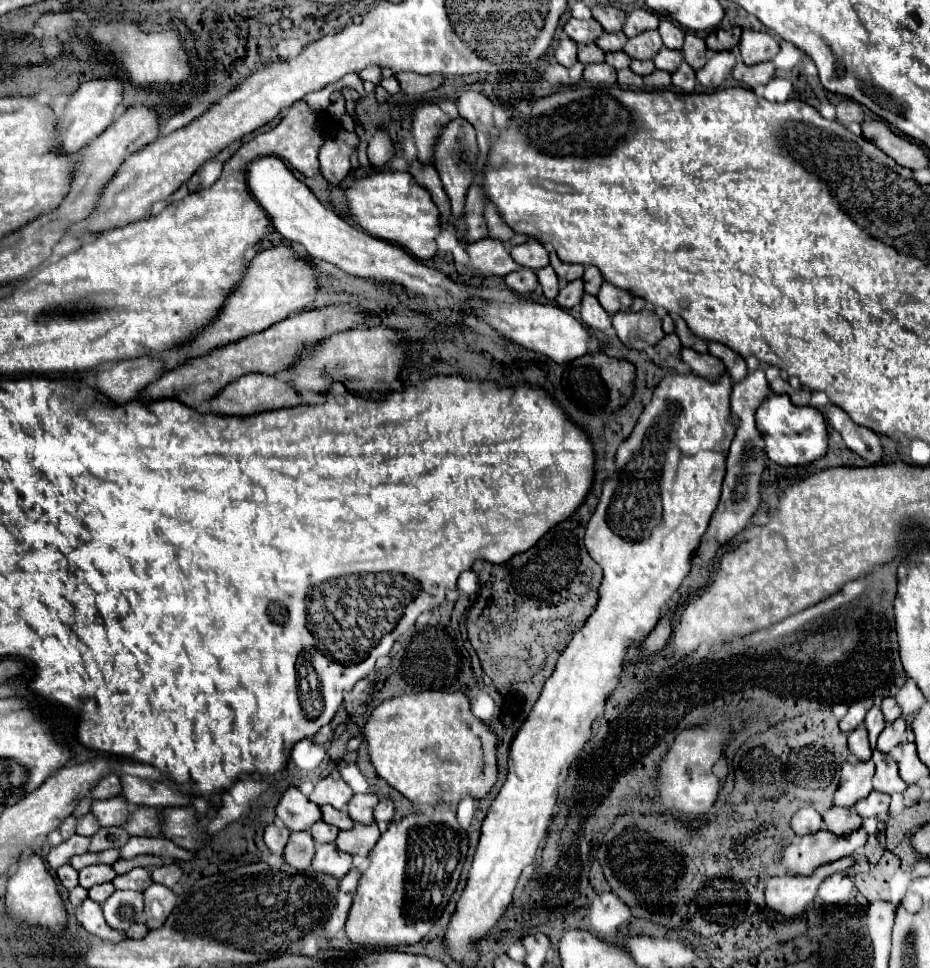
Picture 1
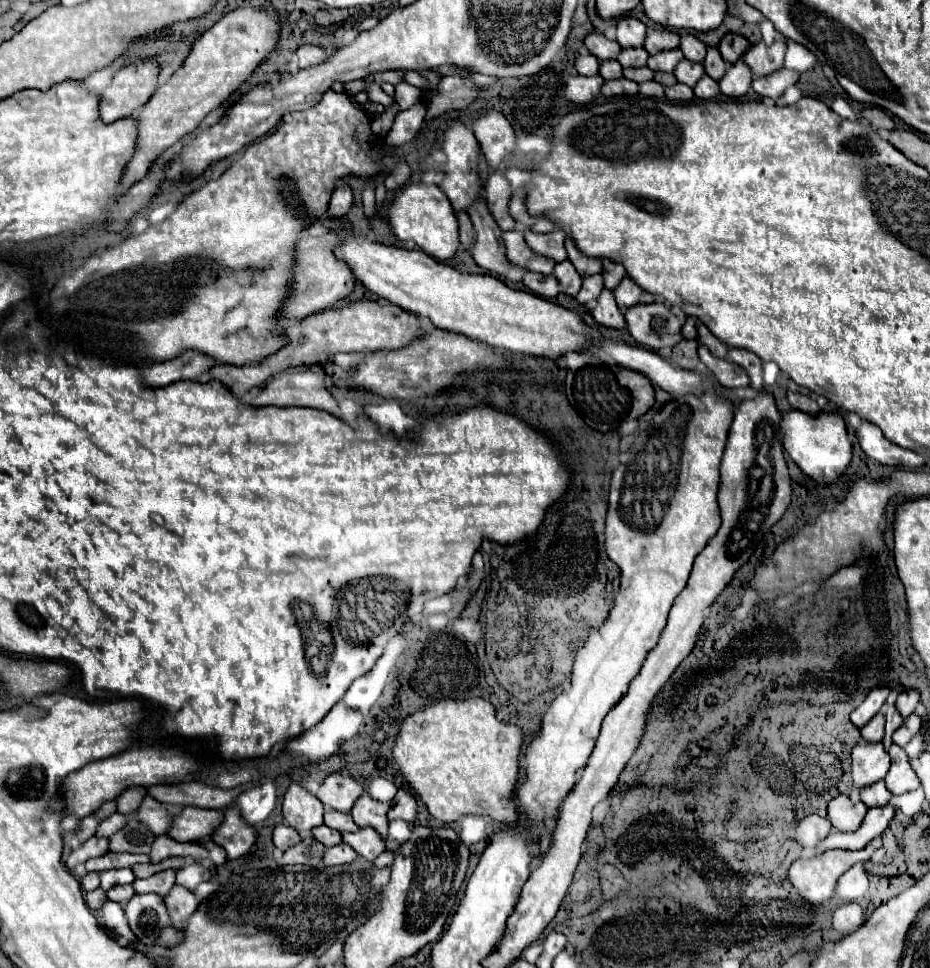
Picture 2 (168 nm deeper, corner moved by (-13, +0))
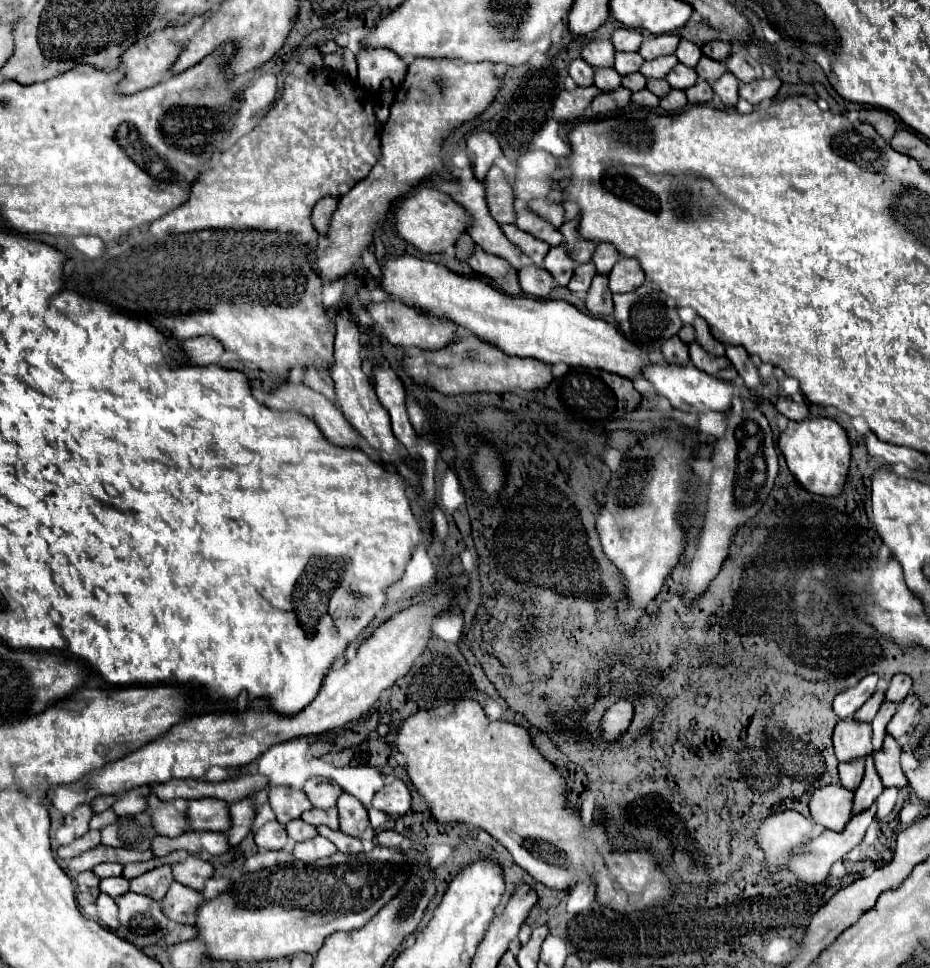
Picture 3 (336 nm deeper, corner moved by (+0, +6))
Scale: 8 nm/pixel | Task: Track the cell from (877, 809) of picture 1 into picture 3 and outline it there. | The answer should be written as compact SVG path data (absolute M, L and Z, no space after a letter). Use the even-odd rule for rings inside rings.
M856 758L856 762L840 762L838 772L840 772L842 786L848 790L856 790L864 776L864 760Z

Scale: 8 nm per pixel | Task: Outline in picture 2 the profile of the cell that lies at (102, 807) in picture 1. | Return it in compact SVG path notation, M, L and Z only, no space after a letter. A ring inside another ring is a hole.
M145 796L141 808L137 812L133 812L133 816L137 820L141 820L145 826L149 826L155 836L165 834L171 824L171 814L165 810L165 806L161 802L153 800L151 796Z

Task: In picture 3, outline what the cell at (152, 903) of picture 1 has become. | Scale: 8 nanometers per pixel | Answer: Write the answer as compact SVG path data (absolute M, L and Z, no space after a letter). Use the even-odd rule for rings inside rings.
M174 882L168 894L164 896L164 900L160 902L160 906L162 906L162 912L170 920L194 926L196 924L196 906L200 906L200 902L204 902L204 896L200 892Z

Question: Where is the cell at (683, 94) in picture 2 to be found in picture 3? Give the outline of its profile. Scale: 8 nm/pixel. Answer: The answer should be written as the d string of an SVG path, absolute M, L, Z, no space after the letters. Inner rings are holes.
M672 90L666 98L660 100L660 108L666 110L668 114L674 114L686 106L688 106L688 100L686 100L686 94L682 90Z

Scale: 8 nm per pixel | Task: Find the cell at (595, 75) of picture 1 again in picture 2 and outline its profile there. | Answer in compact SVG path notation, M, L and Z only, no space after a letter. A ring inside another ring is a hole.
M617 78L617 80L605 80L601 88L603 96L619 96L619 94L637 94L637 84L627 78Z

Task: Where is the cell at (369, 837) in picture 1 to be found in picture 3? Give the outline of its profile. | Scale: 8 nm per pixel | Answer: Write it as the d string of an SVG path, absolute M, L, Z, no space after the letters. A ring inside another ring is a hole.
M318 826L316 830L320 836L328 838L342 854L360 854L362 852L362 842L358 838L346 836L340 830L330 830L328 826Z

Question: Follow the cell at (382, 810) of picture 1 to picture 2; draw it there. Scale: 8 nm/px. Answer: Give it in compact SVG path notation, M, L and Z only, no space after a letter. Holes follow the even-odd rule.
M399 790L397 796L391 802L391 810L389 810L389 820L405 820L405 822L413 822L417 814L417 802L411 794L407 794L405 790Z

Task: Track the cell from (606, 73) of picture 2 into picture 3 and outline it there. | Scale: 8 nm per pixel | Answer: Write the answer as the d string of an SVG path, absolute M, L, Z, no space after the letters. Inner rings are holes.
M598 68L596 70L596 86L602 90L616 90L616 86L620 86L620 74L614 68Z

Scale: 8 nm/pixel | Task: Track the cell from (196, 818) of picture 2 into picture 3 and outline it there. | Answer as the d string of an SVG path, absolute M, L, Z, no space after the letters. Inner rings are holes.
M214 798L190 800L188 822L190 822L190 828L192 830L224 832L230 826L228 804L224 804L220 800L214 800Z

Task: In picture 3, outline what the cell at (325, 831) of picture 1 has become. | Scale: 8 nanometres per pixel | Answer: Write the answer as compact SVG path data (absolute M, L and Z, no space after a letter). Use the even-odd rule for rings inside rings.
M292 820L292 822L288 822L286 824L286 832L288 832L288 836L292 838L292 840L296 840L296 842L304 842L304 840L310 840L310 838L314 838L314 836L318 836L318 832L316 832L316 828L314 826L308 826L304 820Z

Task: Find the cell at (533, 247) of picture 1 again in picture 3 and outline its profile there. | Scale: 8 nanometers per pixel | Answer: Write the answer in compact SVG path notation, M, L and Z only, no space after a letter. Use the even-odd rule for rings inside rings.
M528 206L518 210L516 226L520 230L526 230L532 236L548 242L550 246L558 246L562 242L562 234L558 232L558 228L554 228L546 218L540 218L538 214L532 214L532 210L528 210Z

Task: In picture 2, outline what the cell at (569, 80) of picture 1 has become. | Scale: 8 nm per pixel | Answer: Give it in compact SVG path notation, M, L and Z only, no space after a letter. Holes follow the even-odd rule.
M575 74L575 76L567 78L565 96L575 104L589 104L591 100L595 100L599 96L601 84L603 84L601 74L597 74L597 76Z

